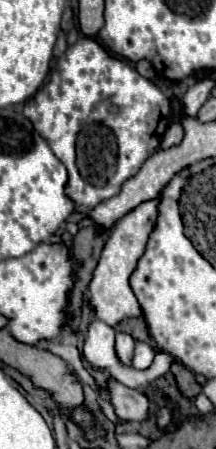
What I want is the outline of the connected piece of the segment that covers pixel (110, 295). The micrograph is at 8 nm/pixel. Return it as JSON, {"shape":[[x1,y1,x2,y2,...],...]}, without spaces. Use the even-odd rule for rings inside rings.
{"shape":[[159,198,141,202,139,206,135,206,135,210,127,212,113,226,111,236,105,242,105,248,101,252,99,264,97,264,93,280,89,284,89,290,91,290,91,304,97,310,97,318,109,326,117,326,125,318,141,316,141,306,139,306,139,302,137,302,137,298,129,286,129,276,137,268,137,262,145,252,145,244,149,240,149,234,155,228,157,206,159,206]]}

